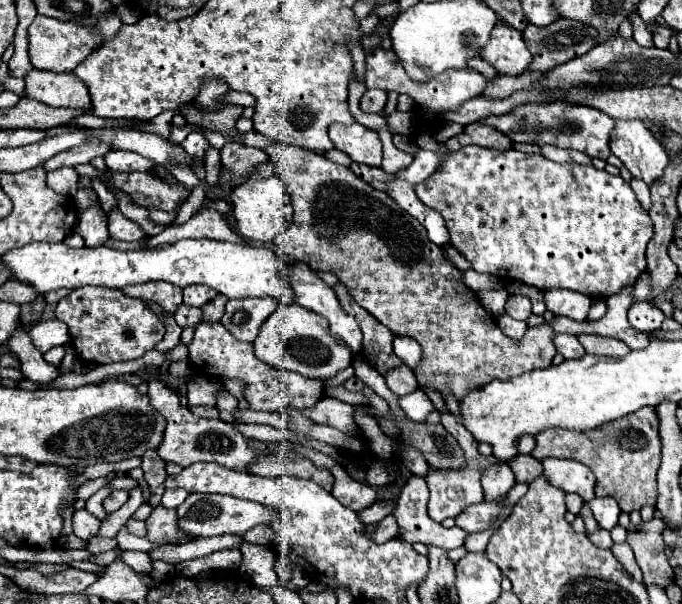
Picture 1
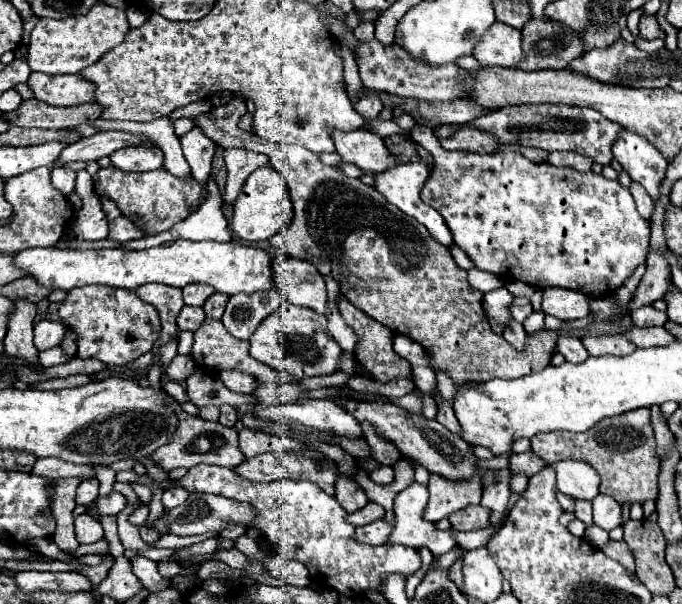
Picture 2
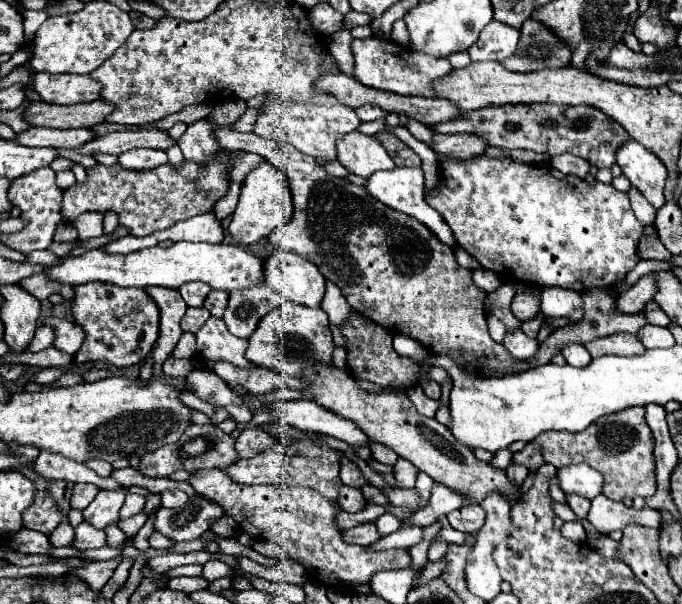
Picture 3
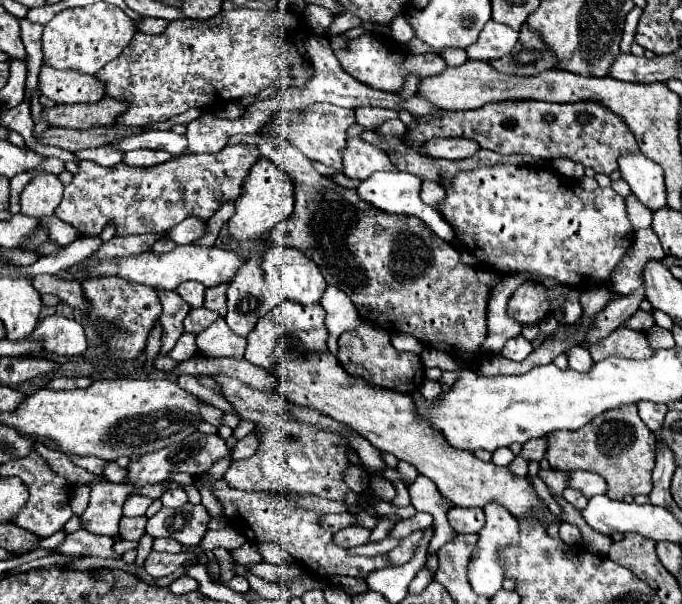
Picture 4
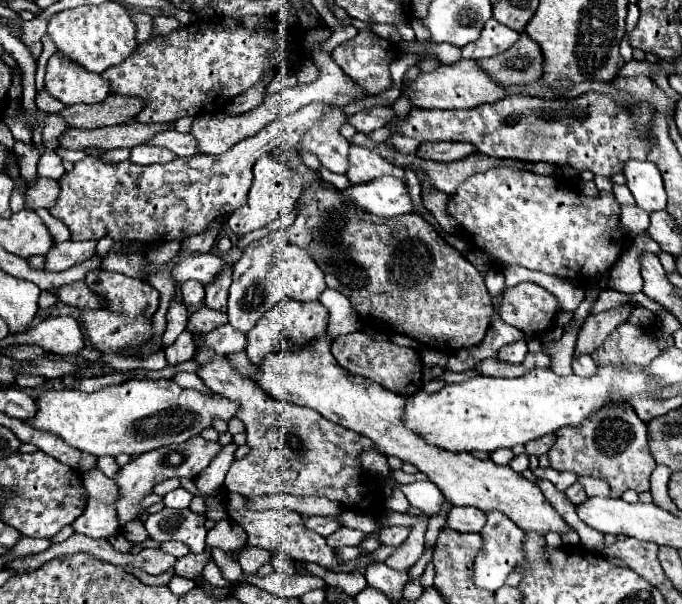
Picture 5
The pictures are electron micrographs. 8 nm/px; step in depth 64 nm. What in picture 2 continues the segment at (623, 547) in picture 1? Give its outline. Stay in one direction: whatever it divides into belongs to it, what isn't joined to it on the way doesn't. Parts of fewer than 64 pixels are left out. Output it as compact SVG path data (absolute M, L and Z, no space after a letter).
M610 542L602 548L604 554L608 554L610 558L618 560L620 564L624 564L624 568L628 568L628 572L636 572L636 564L632 560L632 552L628 552L628 544L624 542Z

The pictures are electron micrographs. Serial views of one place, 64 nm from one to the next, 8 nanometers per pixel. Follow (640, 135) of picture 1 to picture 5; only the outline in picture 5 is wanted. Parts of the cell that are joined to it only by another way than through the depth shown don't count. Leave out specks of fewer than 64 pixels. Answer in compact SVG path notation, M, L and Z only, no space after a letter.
M626 160L624 162L626 186L630 188L636 204L646 212L666 208L666 190L656 164L648 160Z

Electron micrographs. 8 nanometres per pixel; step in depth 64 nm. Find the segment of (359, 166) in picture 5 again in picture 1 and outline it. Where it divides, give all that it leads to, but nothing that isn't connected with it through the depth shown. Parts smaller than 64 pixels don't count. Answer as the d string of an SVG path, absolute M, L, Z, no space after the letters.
M352 122L348 126L332 124L330 140L334 142L334 148L346 152L352 162L368 166L380 166L382 162L382 144L378 134L358 122Z

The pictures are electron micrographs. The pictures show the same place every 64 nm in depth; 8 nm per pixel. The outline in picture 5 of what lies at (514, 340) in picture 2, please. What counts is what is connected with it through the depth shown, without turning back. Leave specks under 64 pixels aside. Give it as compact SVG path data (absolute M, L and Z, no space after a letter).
M518 340L518 342L512 342L512 344L506 344L500 352L498 352L498 360L504 360L504 362L514 362L514 364L520 364L524 360L524 356L528 354L528 346L526 346L526 340Z

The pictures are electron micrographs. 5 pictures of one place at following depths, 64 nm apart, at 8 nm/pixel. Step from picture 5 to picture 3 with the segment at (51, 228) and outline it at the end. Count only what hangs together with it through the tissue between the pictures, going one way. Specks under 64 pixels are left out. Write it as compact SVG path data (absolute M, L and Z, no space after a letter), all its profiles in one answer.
M62 221L58 224L58 230L56 230L56 234L54 235L54 241L73 242L77 240L78 232L71 223Z

